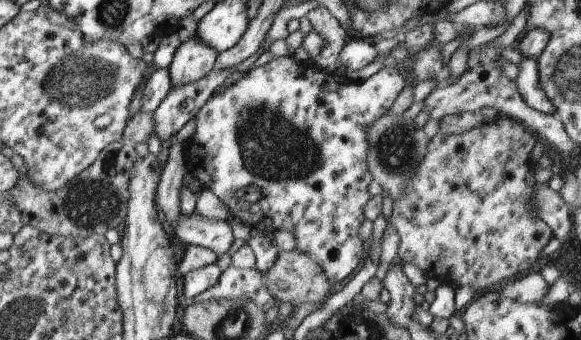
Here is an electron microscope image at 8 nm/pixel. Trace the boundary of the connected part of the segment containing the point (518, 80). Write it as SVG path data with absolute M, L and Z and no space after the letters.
M521 54L521 62L516 64L518 67L518 74L514 79L514 85L518 95L522 101L533 110L540 113L547 113L554 115L554 108L551 106L552 102L545 98L542 90L538 85L537 63L534 57Z

